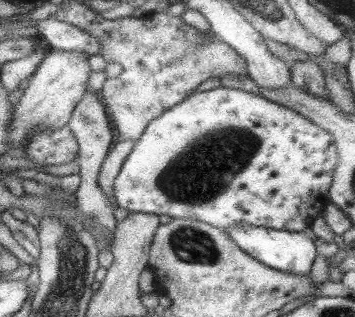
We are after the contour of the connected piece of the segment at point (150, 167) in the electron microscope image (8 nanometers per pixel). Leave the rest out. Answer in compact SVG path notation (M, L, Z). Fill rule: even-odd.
M223 88L198 92L193 94L183 104L168 110L163 116L154 120L148 131L138 141L134 152L118 175L115 184L115 196L119 206L132 210L134 213L146 212L150 214L168 214L174 219L196 219L216 225L227 231L228 227L243 227L252 225L255 227L275 228L292 232L309 232L314 219L320 215L325 204L329 203L328 191L333 183L333 176L338 165L337 146L333 142L333 136L320 129L302 114L267 100L258 94L250 94L238 88Z

